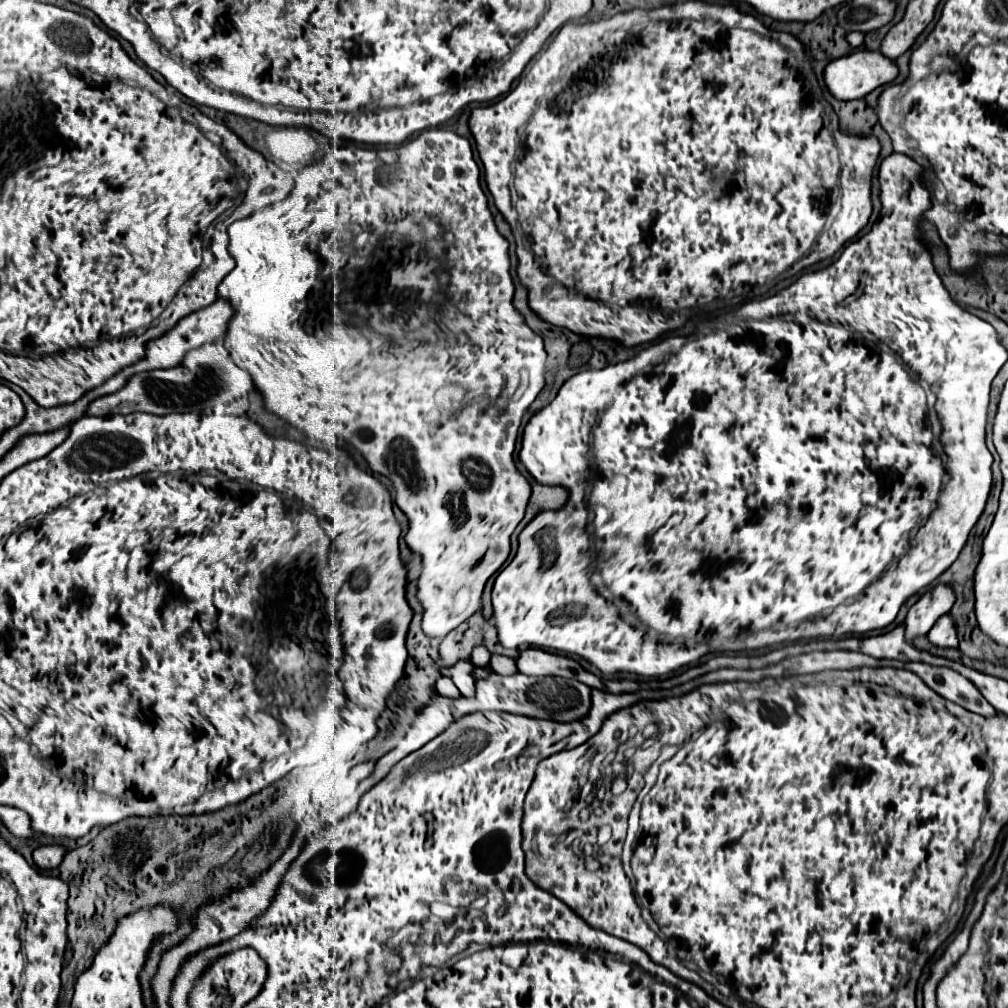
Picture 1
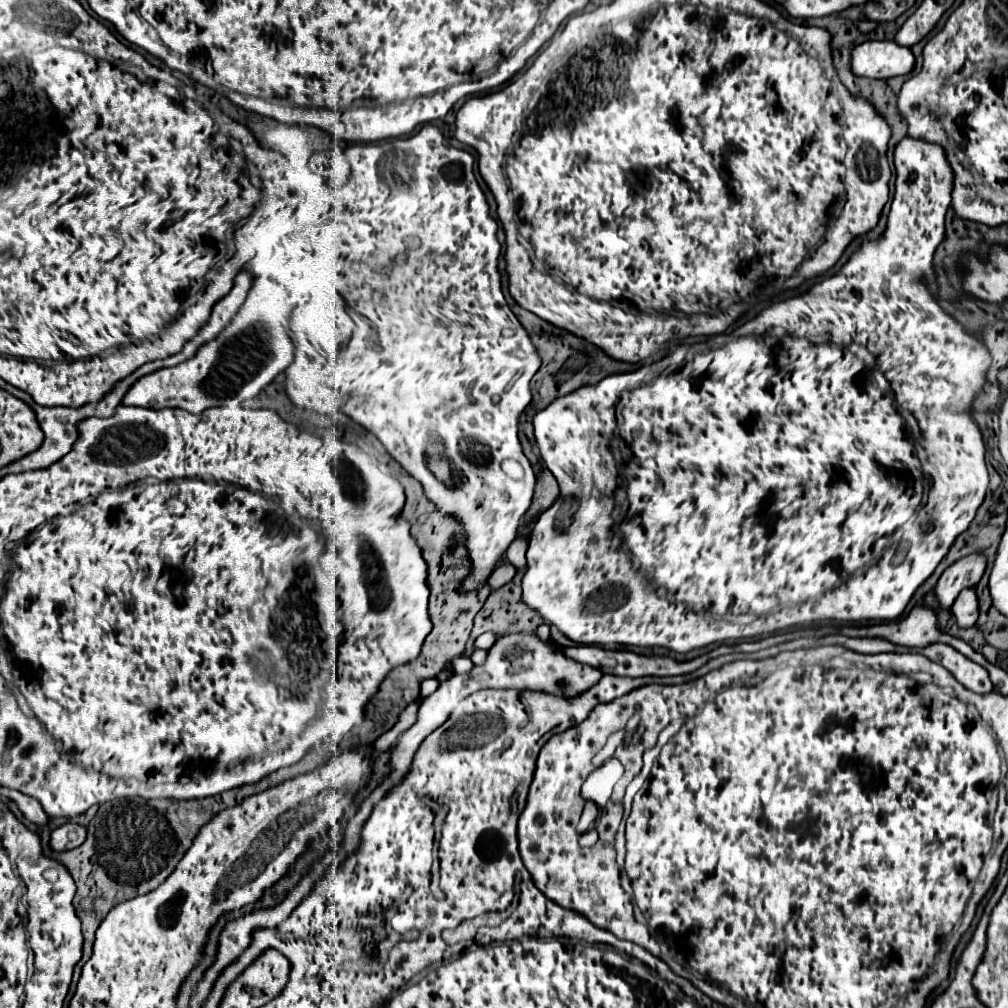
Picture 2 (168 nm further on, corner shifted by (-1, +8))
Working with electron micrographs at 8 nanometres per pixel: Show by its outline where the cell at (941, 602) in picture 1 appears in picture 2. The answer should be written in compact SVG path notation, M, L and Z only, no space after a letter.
M968 555L950 565L936 583L934 595L942 609L950 609L962 589L974 587L986 569L984 555Z

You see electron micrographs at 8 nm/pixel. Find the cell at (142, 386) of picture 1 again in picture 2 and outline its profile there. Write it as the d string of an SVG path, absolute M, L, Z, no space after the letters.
M254 281L244 305L240 307L240 311L236 313L236 317L230 321L230 325L212 341L204 343L196 355L176 367L168 367L168 369L158 369L154 373L148 373L144 377L140 377L122 397L122 405L134 405L134 407L150 407L150 409L164 409L164 407L178 407L184 409L188 413L202 413L208 407L216 407L216 405L224 405L226 399L252 399L256 397L278 373L282 373L290 361L292 361L292 351L294 347L290 345L290 337L286 337L286 325L282 325L282 321L286 321L290 309L294 305L290 305L290 301L286 301L286 289L276 289L274 281Z

